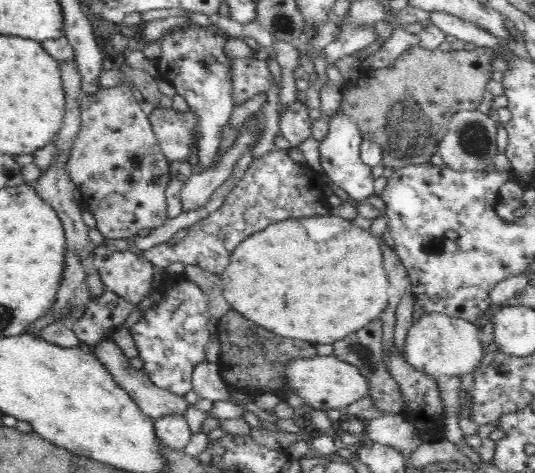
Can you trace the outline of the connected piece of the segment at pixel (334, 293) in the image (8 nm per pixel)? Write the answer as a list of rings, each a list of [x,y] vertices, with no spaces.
[[[327,214],[324,216],[291,218],[268,225],[263,231],[254,233],[245,241],[242,241],[230,255],[229,265],[220,275],[222,279],[222,293],[225,300],[231,305],[232,310],[243,315],[245,319],[281,337],[293,337],[293,339],[307,341],[308,343],[333,344],[347,335],[363,329],[375,319],[380,318],[381,313],[388,305],[389,279],[385,271],[384,257],[379,245],[379,239],[371,234],[371,230],[361,229],[354,221]]]

